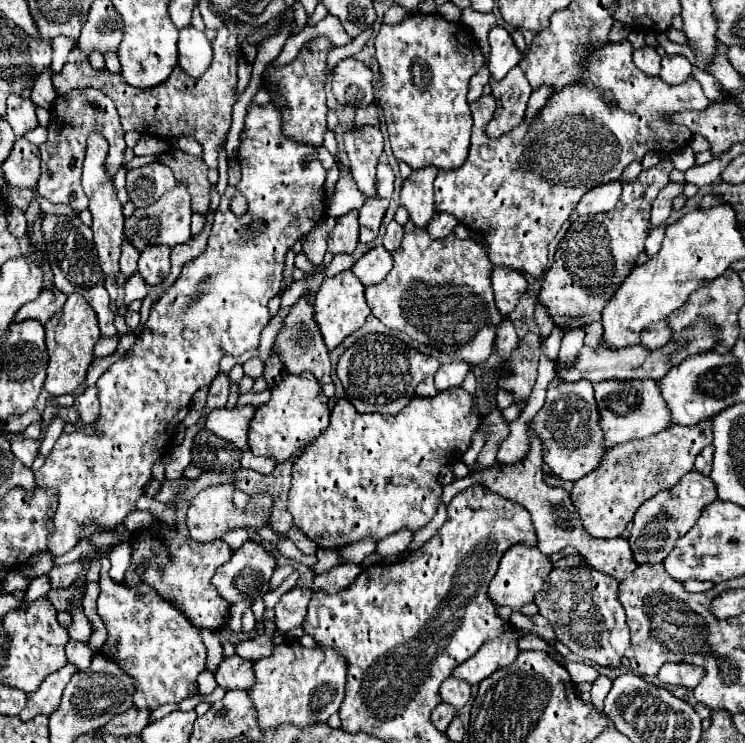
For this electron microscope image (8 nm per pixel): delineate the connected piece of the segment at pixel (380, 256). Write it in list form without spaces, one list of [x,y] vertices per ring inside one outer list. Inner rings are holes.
[[[375,245],[373,249],[369,249],[363,257],[359,257],[355,261],[355,265],[351,267],[351,271],[367,287],[367,285],[383,281],[385,275],[391,271],[391,267],[393,267],[391,255],[385,251],[383,245]]]

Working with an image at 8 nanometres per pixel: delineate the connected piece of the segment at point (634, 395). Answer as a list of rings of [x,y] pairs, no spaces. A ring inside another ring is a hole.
[[[651,379],[643,381],[601,381],[595,383],[595,401],[599,409],[599,425],[603,429],[603,445],[605,449],[613,449],[615,445],[645,439],[669,427],[669,409],[657,391],[657,383]]]

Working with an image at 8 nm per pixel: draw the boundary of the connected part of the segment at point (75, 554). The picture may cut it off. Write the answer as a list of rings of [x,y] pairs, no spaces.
[[[83,541],[81,547],[74,547],[66,554],[54,558],[53,563],[55,566],[62,566],[85,557],[101,561],[101,593],[99,593],[99,599],[97,599],[97,615],[103,619],[105,629],[107,629],[107,641],[103,643],[101,653],[135,681],[133,707],[153,711],[159,705],[179,703],[181,699],[195,695],[197,675],[205,669],[205,657],[207,657],[207,649],[205,649],[205,645],[199,637],[199,631],[189,623],[189,619],[181,611],[177,611],[175,605],[165,601],[157,593],[157,589],[149,587],[147,583],[141,581],[135,587],[115,585],[109,577],[109,557],[97,555],[97,547],[91,545],[91,541]]]

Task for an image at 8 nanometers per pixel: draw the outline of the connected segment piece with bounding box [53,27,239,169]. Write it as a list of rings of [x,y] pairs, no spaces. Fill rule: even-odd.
[[[223,27],[217,31],[217,37],[213,41],[213,61],[205,75],[201,75],[199,79],[189,79],[181,71],[181,67],[175,67],[165,83],[139,89],[125,83],[119,73],[111,73],[107,69],[95,71],[81,53],[81,49],[75,45],[61,71],[53,75],[53,87],[59,95],[65,93],[65,89],[69,87],[95,87],[115,101],[123,131],[149,133],[159,139],[193,137],[203,147],[203,159],[209,169],[217,169],[217,161],[225,147],[227,131],[231,127],[231,109],[235,105],[237,55],[237,35],[229,33]]]

